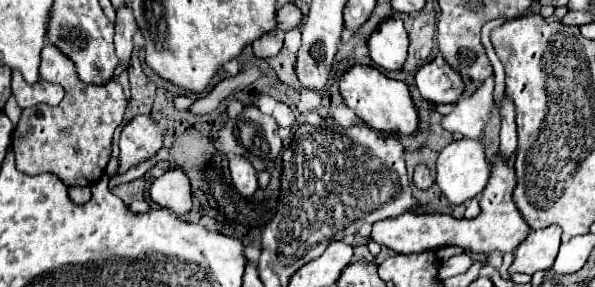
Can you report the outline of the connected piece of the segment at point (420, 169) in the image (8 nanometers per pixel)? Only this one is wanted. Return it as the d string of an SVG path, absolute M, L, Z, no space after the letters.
M416 165L414 175L412 175L412 183L414 183L418 189L430 189L432 183L434 183L434 177L430 175L430 171L428 171L426 165Z

